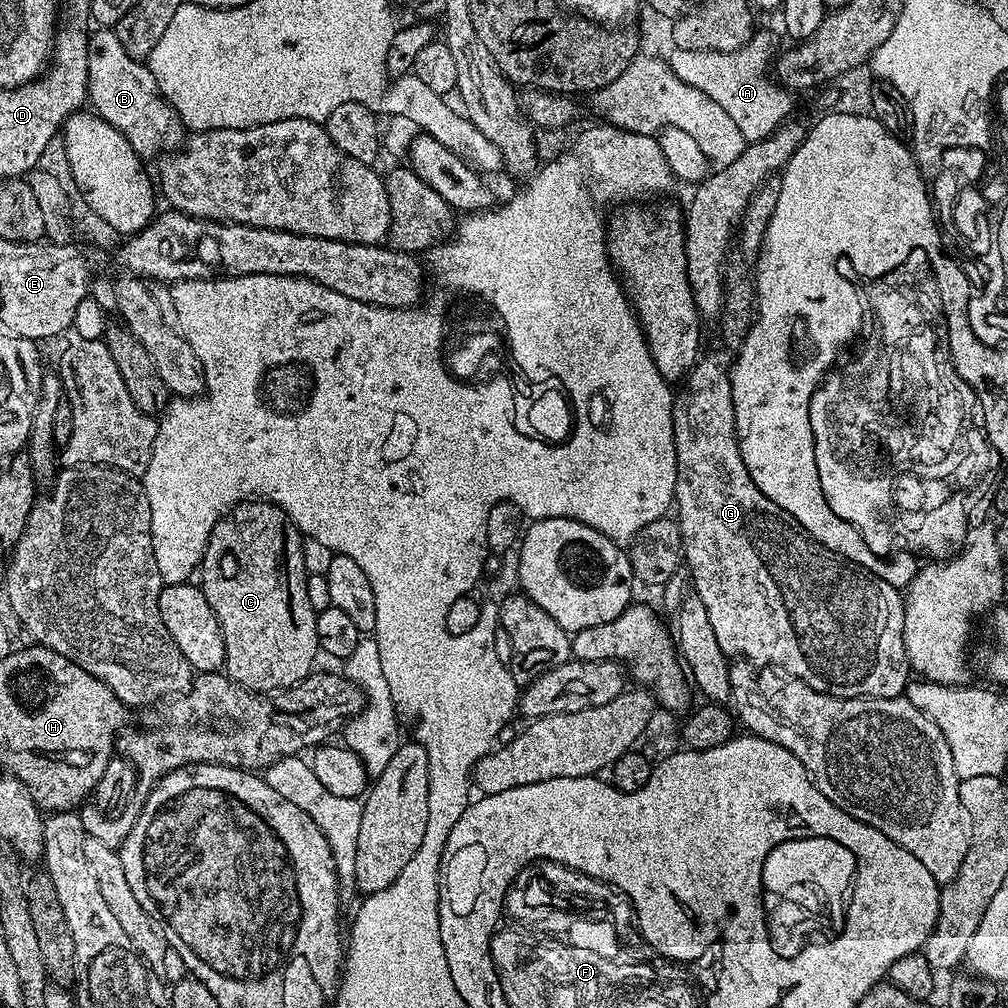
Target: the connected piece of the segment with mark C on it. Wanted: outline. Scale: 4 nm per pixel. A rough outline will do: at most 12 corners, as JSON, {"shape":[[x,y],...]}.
{"shape":[[253,498],[217,522],[198,586],[248,692],[321,655],[305,537]]}

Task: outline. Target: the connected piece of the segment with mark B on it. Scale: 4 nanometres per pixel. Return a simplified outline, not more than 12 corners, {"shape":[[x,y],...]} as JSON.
{"shape":[[111,27],[89,35],[88,100],[142,158],[186,129]]}

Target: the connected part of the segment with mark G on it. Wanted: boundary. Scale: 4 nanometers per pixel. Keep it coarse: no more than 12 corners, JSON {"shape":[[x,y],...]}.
{"shape":[[731,351],[672,401],[683,563],[729,658],[904,696],[904,599],[742,462]]}

